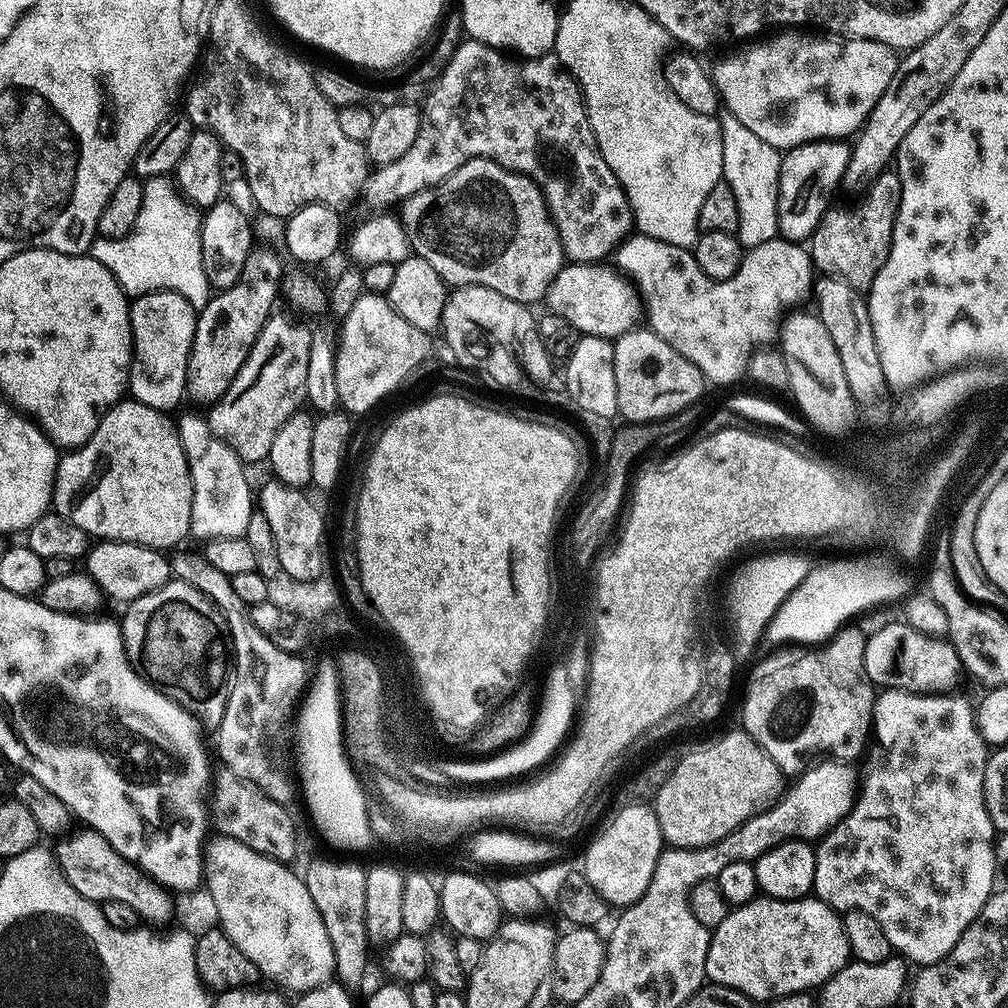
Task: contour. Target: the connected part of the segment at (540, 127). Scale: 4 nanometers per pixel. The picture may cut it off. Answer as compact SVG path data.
M465 39L457 52L450 58L449 64L434 83L431 85L436 91L436 100L468 100L468 104L460 104L460 112L480 112L485 116L484 124L488 124L488 144L484 144L484 158L494 160L501 168L509 168L511 172L520 172L528 176L538 187L548 203L548 211L552 213L552 223L556 225L556 233L560 236L560 244L564 247L564 255L569 261L581 264L590 264L603 261L603 256L611 257L618 245L633 231L634 221L632 219L632 208L628 205L628 196L618 178L606 166L602 154L596 145L596 139L592 133L592 127L588 125L588 115L584 110L584 99L580 94L580 87L572 79L571 72L560 63L554 54L538 56L535 58L513 58L503 51L491 48L489 44L481 44L478 40Z

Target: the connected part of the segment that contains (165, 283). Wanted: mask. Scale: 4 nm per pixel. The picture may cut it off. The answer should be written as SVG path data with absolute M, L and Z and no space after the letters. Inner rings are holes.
M168 176L145 179L143 186L142 210L138 210L134 230L121 240L93 240L90 255L114 274L120 289L129 297L161 290L177 292L192 308L202 309L209 302L210 285L202 266L201 213L181 195Z

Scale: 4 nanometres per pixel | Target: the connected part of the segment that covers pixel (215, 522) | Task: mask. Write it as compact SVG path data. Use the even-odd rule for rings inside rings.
M215 438L191 461L192 470L192 531L191 535L201 536L201 541L217 540L219 536L243 537L246 526L254 511L254 488L248 485L246 465L240 455L230 446Z

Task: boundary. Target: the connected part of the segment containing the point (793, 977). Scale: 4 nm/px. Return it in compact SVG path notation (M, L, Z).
M760 894L748 904L733 907L720 925L711 929L704 974L709 981L713 980L713 985L732 988L753 1002L771 1002L786 994L819 989L848 963L850 953L844 922L835 908L815 898L779 900Z

